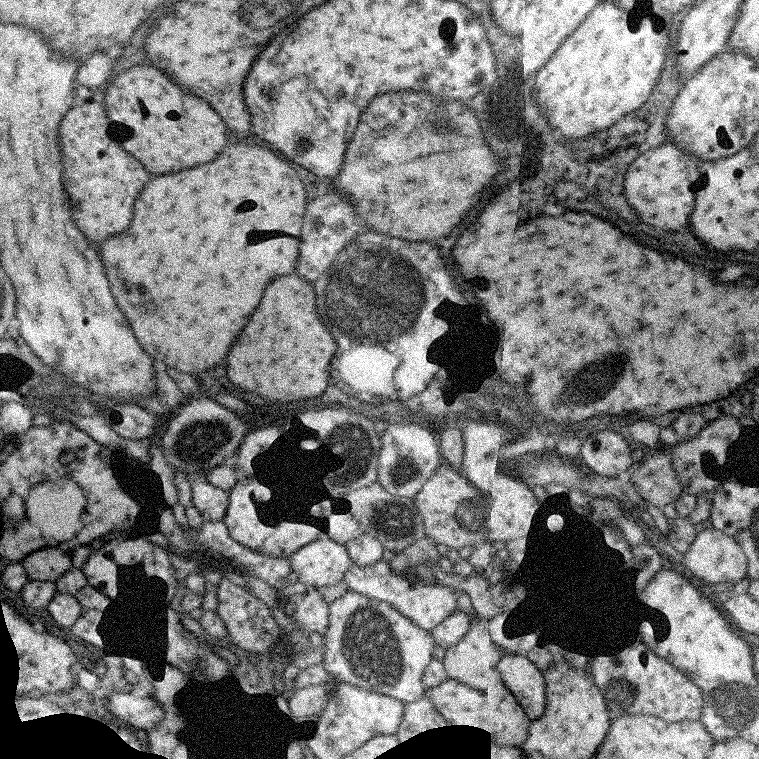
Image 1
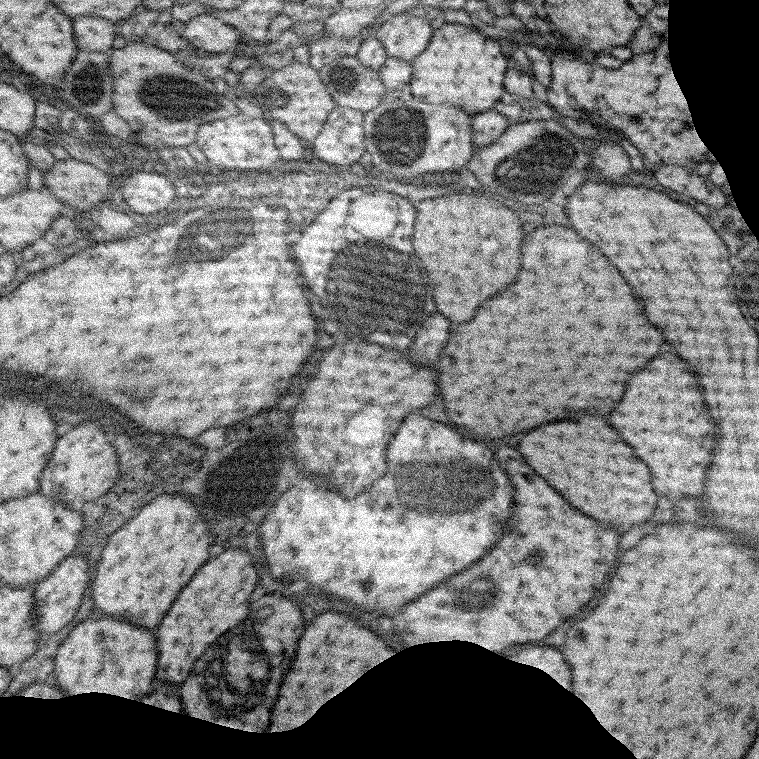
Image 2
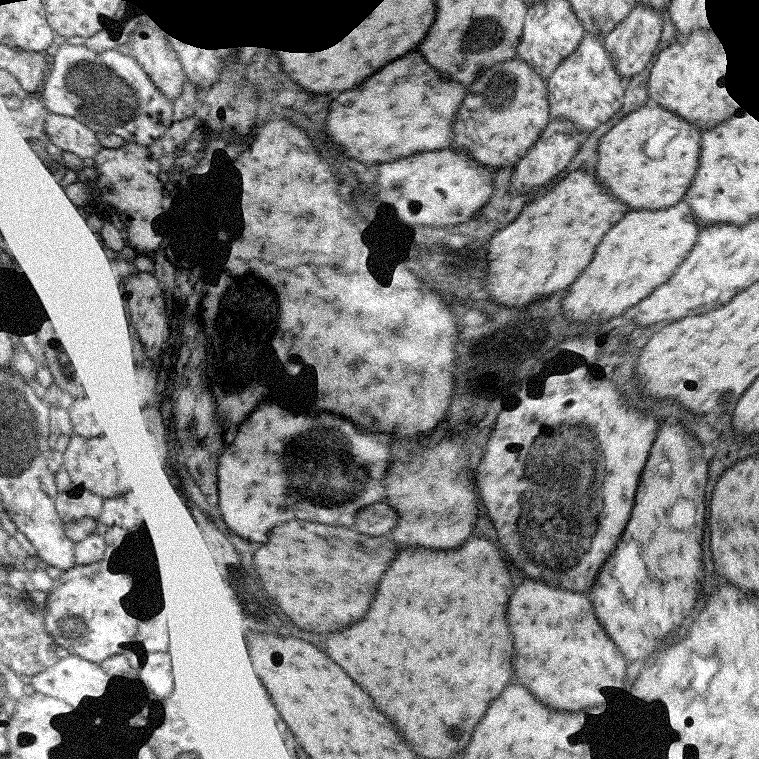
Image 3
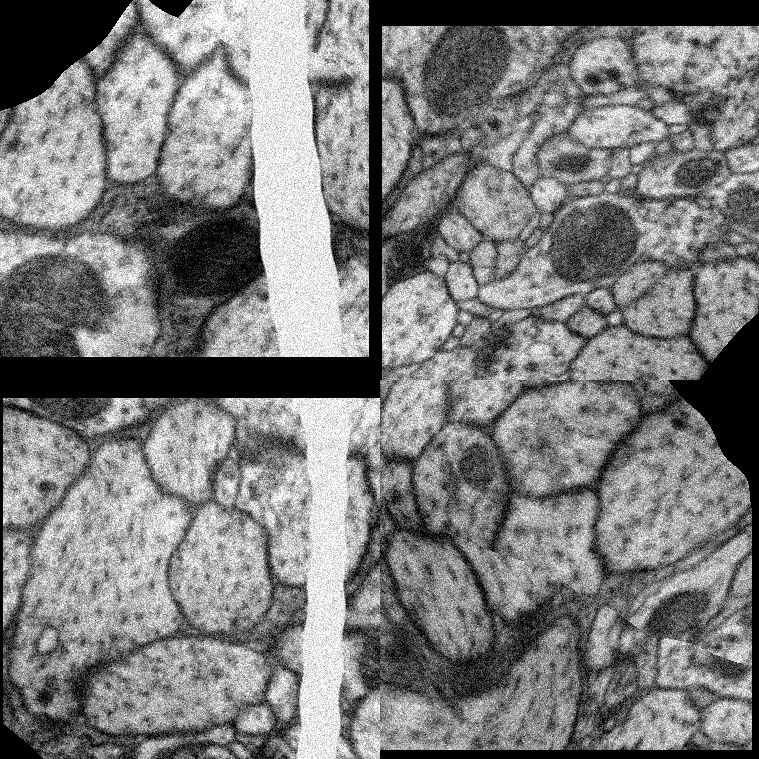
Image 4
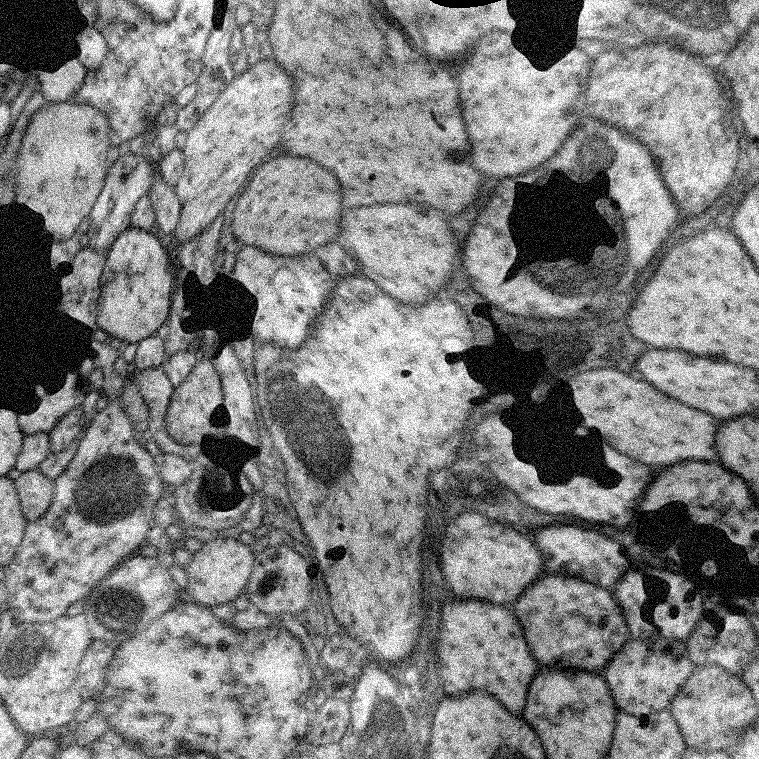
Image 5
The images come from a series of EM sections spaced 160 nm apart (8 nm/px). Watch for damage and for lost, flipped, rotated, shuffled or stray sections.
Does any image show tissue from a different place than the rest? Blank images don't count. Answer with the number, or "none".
none

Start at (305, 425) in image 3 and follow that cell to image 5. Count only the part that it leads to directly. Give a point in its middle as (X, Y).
(276, 297)

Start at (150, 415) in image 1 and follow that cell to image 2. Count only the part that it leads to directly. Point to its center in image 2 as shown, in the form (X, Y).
(609, 160)

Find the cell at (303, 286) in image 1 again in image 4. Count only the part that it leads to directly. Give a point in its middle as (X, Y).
(222, 569)

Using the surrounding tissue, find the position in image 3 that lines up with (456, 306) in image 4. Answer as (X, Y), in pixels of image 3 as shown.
(70, 570)

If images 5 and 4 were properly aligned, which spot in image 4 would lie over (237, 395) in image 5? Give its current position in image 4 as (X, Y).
(460, 164)

